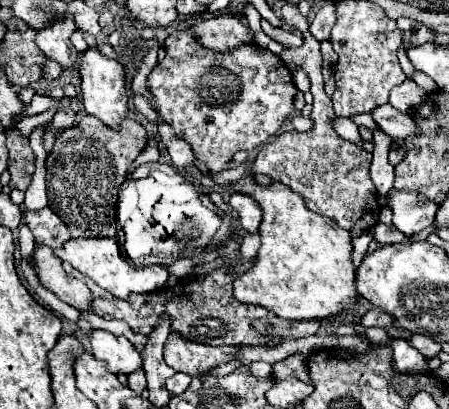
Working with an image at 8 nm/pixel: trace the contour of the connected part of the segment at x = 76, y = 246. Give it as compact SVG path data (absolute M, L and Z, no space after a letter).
M69 239L63 247L53 251L61 261L71 263L77 271L93 279L101 289L113 293L117 299L125 299L129 293L153 293L165 287L169 273L161 265L147 265L147 267L133 267L119 249L117 239Z

